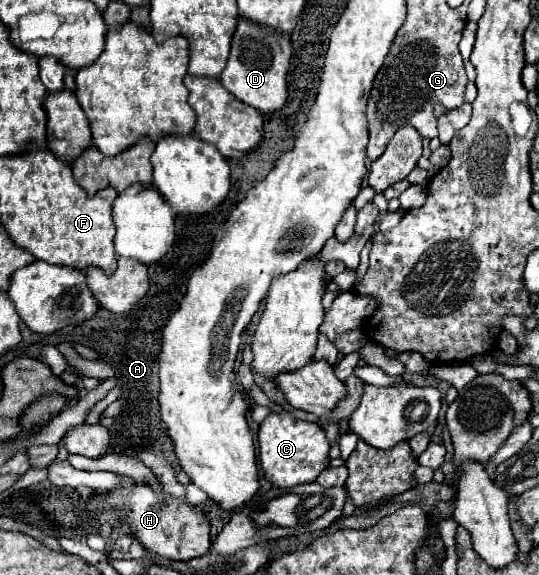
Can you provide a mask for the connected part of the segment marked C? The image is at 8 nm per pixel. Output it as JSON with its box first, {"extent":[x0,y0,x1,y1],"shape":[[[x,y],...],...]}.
{"extent":[258,412,330,488],"shape":[[[288,412],[270,414],[258,432],[260,442],[260,466],[264,470],[264,478],[278,488],[288,488],[296,484],[314,482],[320,472],[330,466],[330,444],[326,440],[324,430],[314,422],[296,420]]]}

